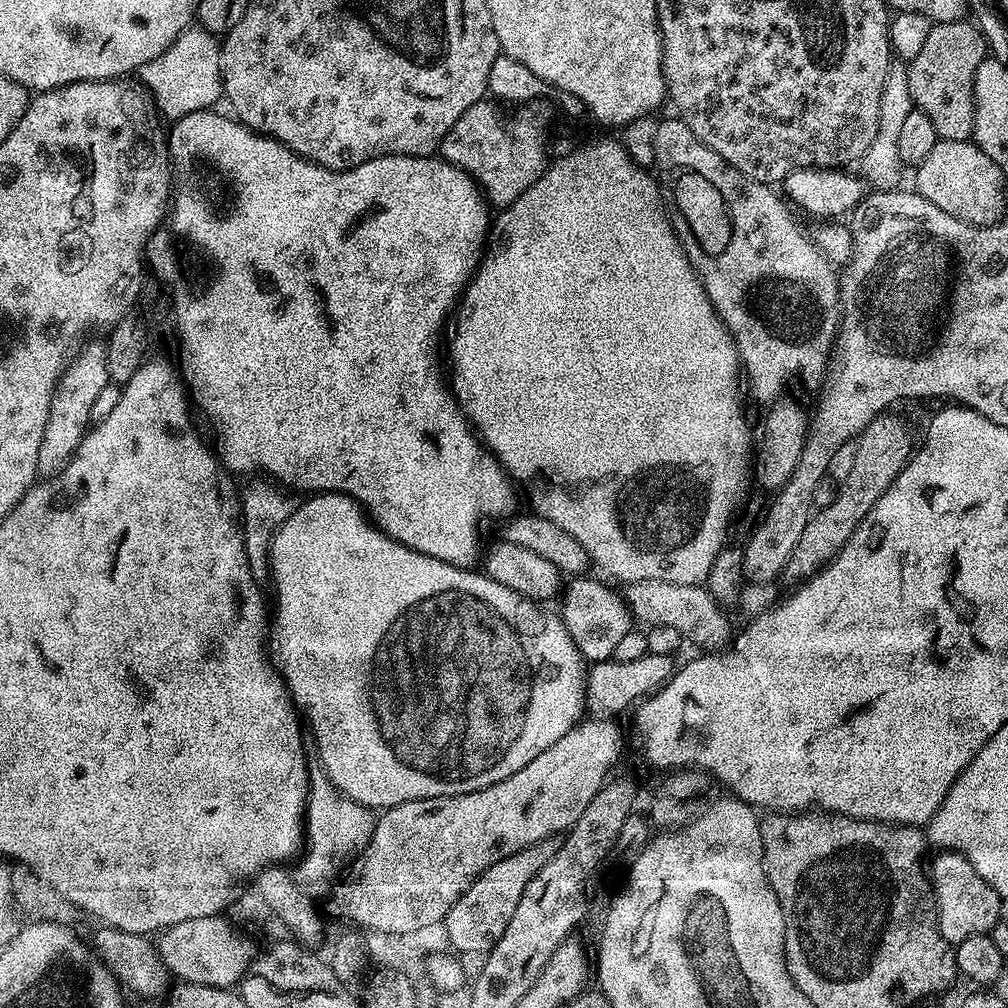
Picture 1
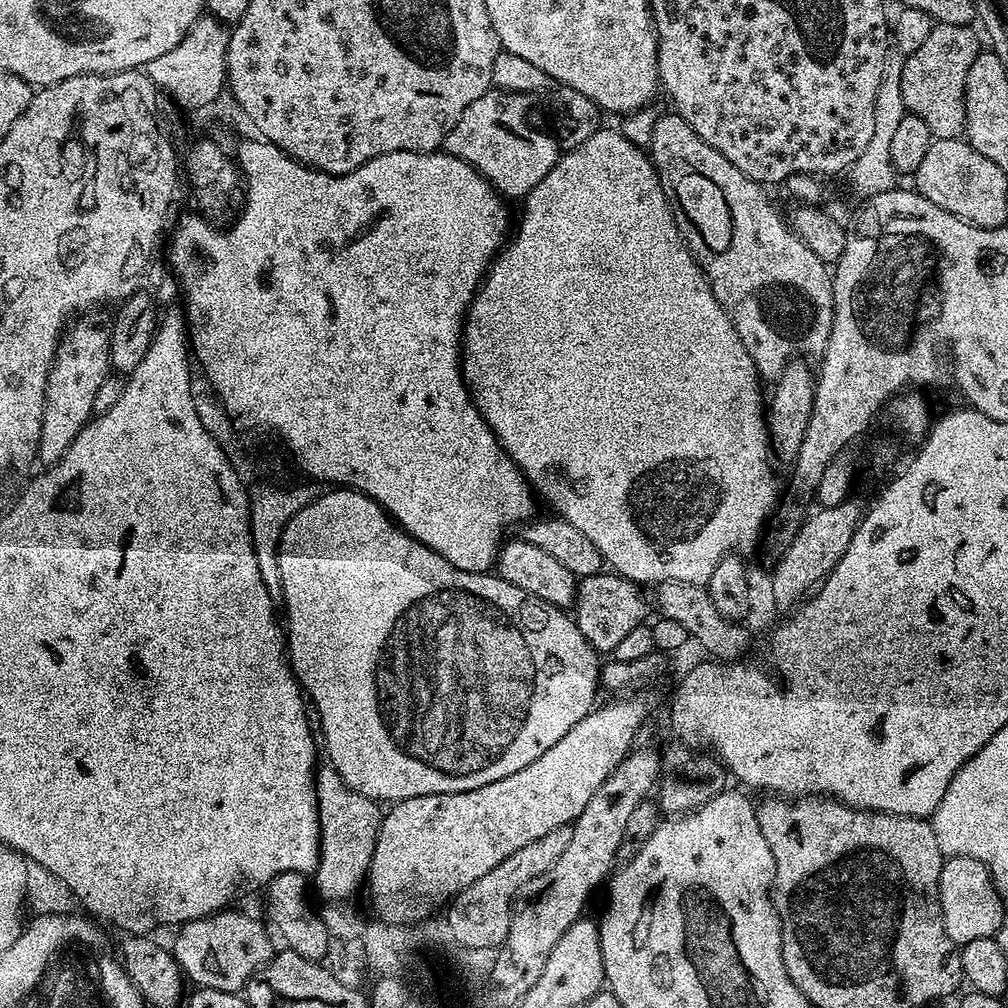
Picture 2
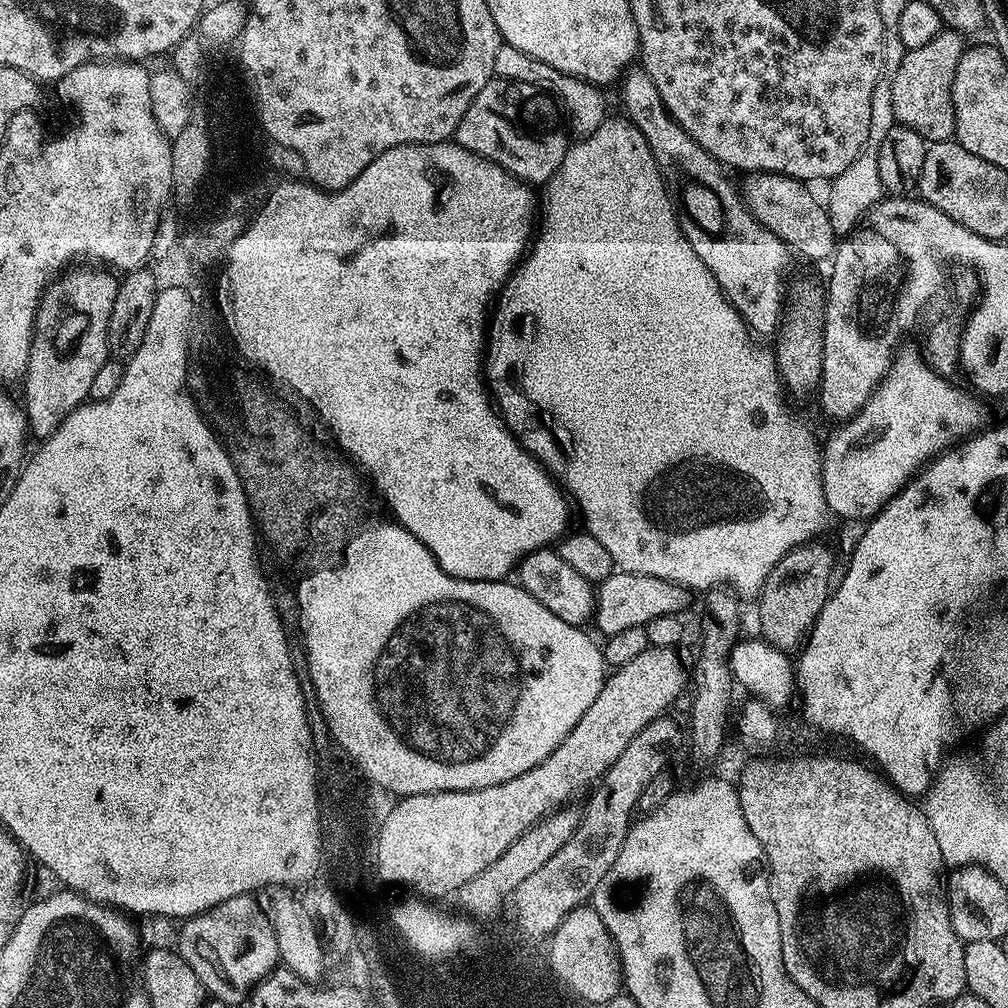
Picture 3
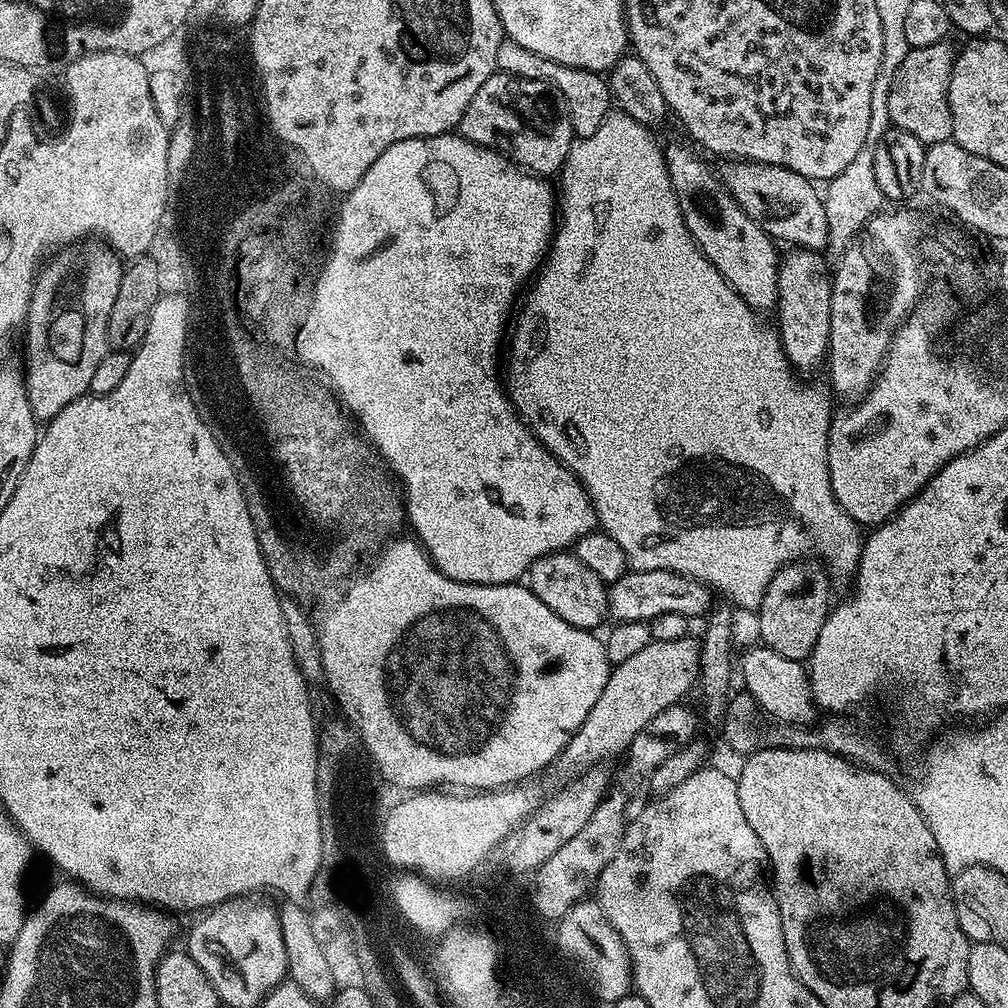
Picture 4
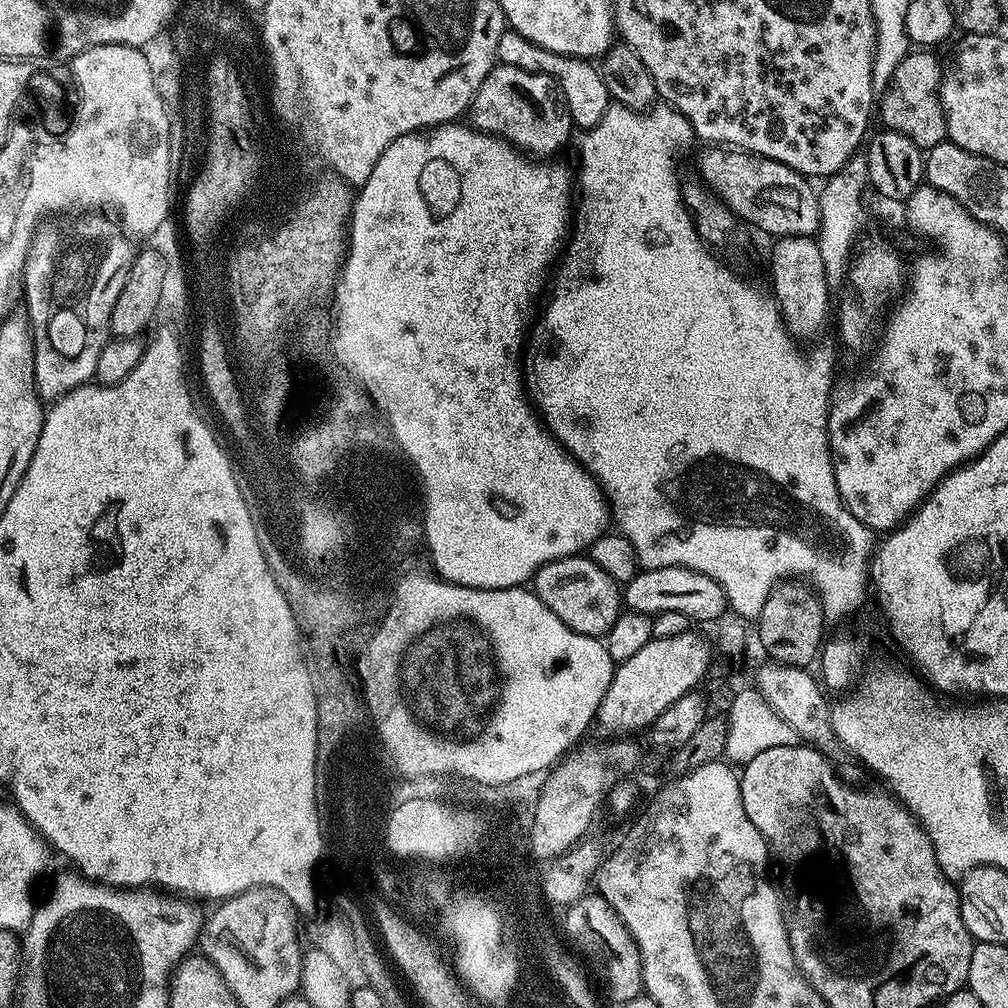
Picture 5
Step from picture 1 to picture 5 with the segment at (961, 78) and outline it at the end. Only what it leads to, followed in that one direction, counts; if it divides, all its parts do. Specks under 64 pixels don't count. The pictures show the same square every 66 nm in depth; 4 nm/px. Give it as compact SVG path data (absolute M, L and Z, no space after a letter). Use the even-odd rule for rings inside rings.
M912 50L902 62L898 62L898 70L890 78L878 100L878 120L889 132L897 132L910 142L914 142L922 150L927 150L945 143L948 127L944 111L940 106L939 90L942 75L942 64L936 61L932 50Z

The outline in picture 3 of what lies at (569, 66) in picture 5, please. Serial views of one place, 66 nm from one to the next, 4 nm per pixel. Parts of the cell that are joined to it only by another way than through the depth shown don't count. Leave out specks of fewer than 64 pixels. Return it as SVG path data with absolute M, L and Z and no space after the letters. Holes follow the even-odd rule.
M501 42L494 54L494 73L501 80L530 82L530 86L538 86L555 97L566 112L568 107L569 114L573 116L572 124L576 127L577 137L583 138L594 130L598 130L598 126L602 126L609 115L608 104L600 93L603 91L597 85L588 84L585 80L579 80L570 74L562 74L562 70L554 70L554 66L546 66L546 62L538 62L538 58L530 58L530 54L522 54L518 46Z

